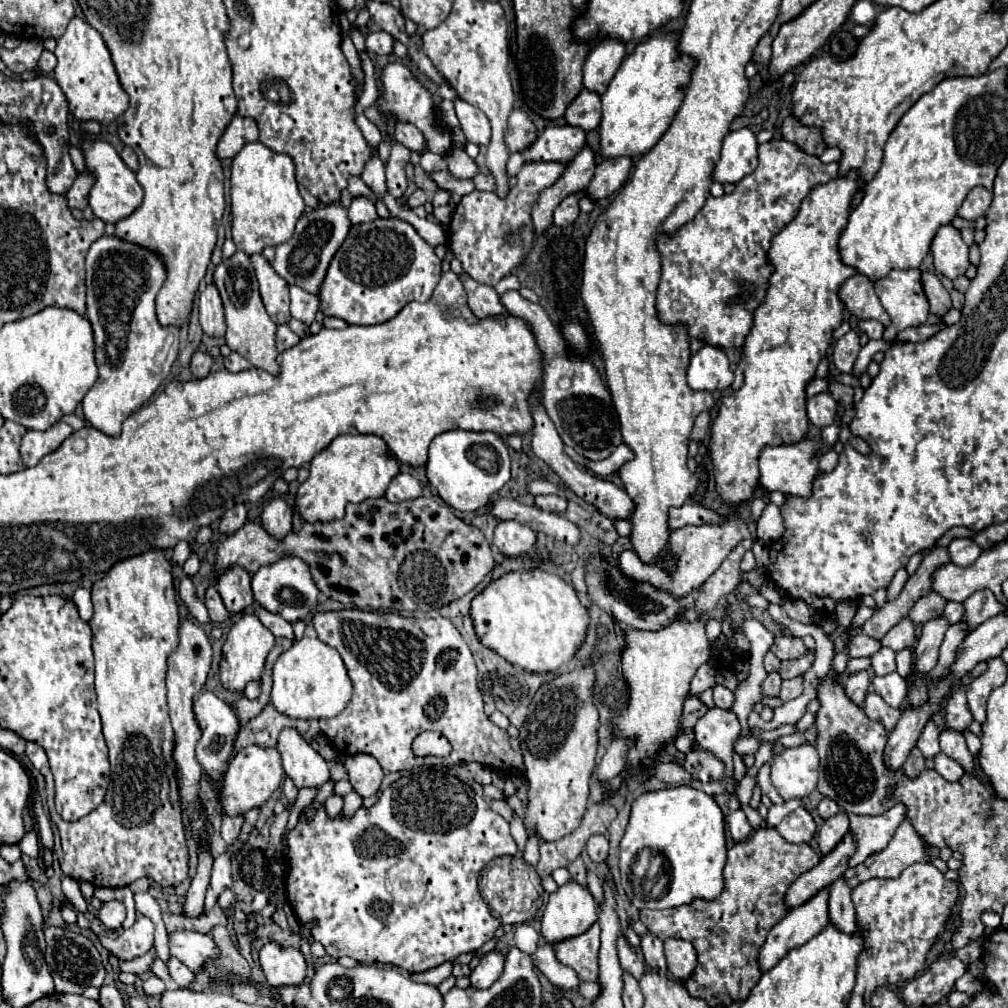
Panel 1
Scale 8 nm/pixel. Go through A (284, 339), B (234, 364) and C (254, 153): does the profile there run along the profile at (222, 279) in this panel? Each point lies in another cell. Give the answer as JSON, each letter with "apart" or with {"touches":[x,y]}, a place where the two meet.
{"A":{"touches":[275,340]},"B":{"touches":[243,357]},"C":{"touches":[244,252]}}

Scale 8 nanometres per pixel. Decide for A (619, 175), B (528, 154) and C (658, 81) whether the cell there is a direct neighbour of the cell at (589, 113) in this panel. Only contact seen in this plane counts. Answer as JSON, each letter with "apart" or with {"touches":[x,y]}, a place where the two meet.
{"A":"apart","B":{"touches":[577,126]},"C":{"touches":[601,111]}}

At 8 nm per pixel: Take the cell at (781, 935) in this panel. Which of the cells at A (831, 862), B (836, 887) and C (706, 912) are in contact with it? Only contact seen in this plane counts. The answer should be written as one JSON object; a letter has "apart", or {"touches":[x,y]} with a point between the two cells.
{"A":{"touches":[810,899]},"B":{"touches":[827,904]},"C":{"touches":[765,940]}}

